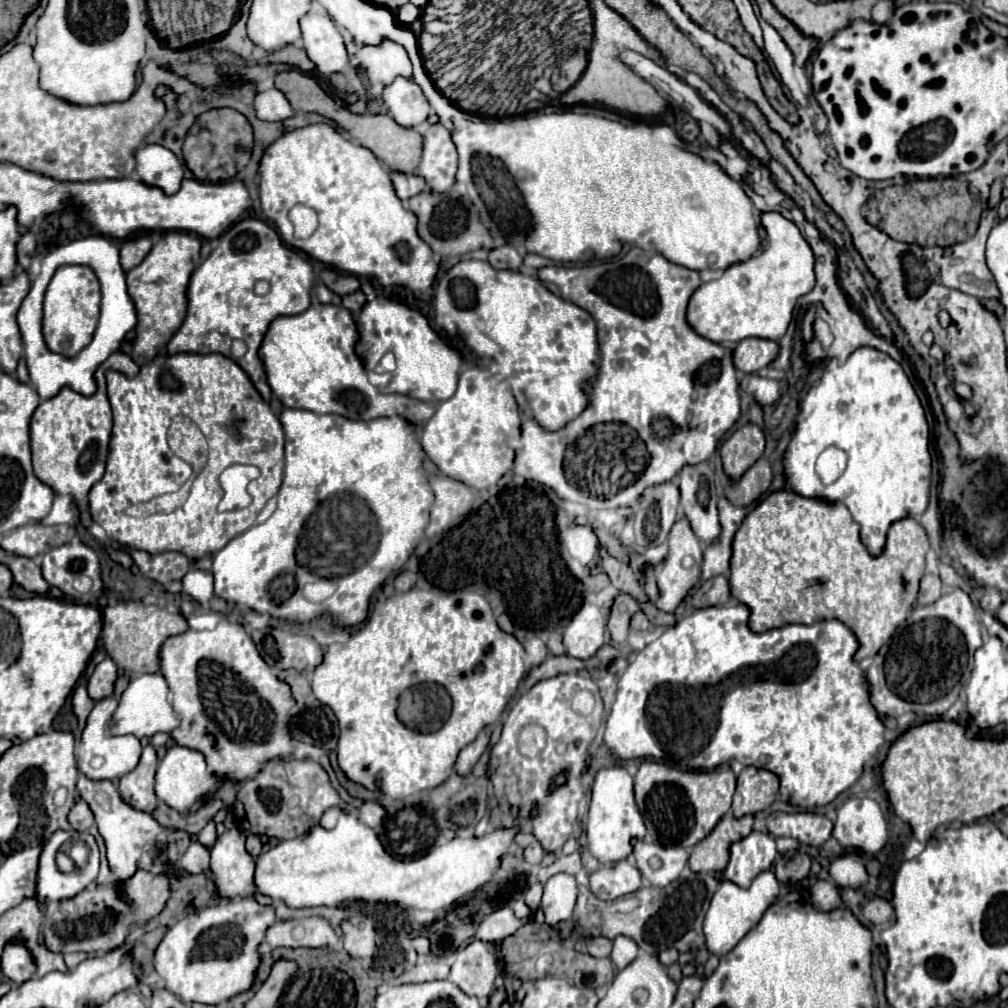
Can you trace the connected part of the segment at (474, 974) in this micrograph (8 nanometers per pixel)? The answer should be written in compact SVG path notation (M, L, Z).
M475 940L467 946L451 966L449 980L457 984L467 996L475 996L479 1000L487 998L495 988L497 956L485 942Z

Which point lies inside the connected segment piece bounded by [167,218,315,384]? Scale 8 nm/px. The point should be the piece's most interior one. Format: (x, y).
(221, 305)

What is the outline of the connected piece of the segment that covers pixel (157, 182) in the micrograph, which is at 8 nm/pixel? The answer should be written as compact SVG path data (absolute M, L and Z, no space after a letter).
M149 144L139 148L135 152L135 158L137 174L143 182L163 188L165 194L175 194L177 188L181 188L183 164L171 150L159 144Z

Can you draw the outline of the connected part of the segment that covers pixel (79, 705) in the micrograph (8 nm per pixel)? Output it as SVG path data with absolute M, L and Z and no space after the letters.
M77 686L77 688L75 688L75 692L73 692L73 714L75 714L77 722L79 722L77 740L79 740L79 736L81 736L83 728L85 728L85 720L87 720L89 712L93 710L93 704L95 704L95 702L89 698L87 688L85 688L85 686Z

